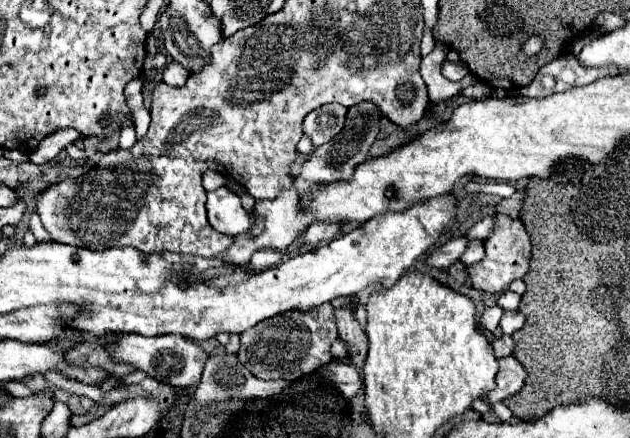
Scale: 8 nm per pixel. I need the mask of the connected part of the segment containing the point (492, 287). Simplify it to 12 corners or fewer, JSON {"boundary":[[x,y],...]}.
{"boundary":[[497,213],[485,259],[467,267],[475,289],[499,295],[529,271],[519,219]]}

